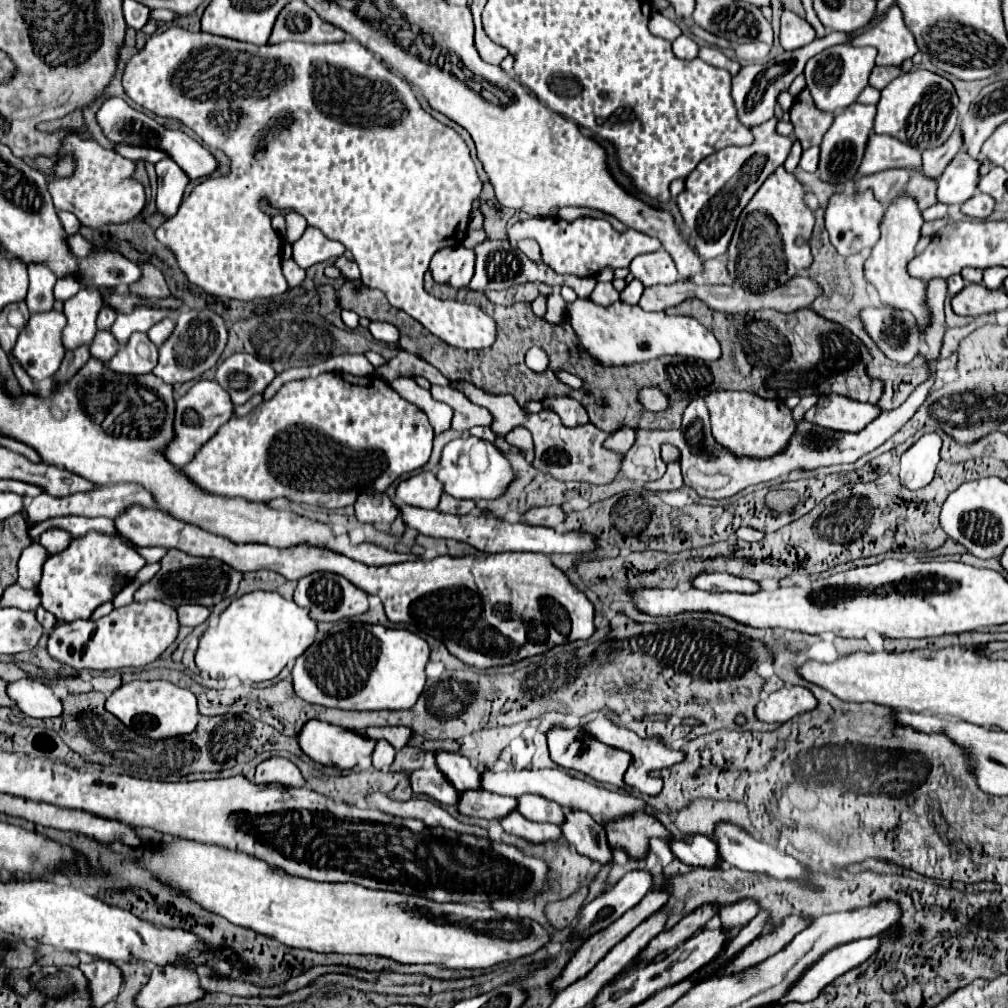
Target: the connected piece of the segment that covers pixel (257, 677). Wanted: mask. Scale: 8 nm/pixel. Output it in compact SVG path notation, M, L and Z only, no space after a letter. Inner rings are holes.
M249 592L233 600L221 614L215 628L207 628L199 638L199 648L195 652L195 664L201 672L211 678L231 678L237 676L243 682L265 682L273 680L291 660L301 656L305 648L313 642L317 634L315 620L309 618L309 610L285 600L277 592Z

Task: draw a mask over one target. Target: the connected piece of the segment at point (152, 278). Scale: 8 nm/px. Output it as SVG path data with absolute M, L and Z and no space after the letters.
M141 262L141 280L129 286L129 292L133 296L143 296L143 298L165 298L165 278L153 264Z

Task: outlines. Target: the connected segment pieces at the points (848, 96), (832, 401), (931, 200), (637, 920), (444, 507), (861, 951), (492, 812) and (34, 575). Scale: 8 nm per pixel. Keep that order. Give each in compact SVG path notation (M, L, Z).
M849 42L835 44L831 48L825 48L817 56L813 56L813 60L809 60L809 64L805 66L805 78L817 108L823 108L835 114L847 108L849 104L853 104L861 94L861 90L869 84L869 76L875 66L875 56L877 56L877 48L871 48L871 46L859 48Z
M829 394L829 396L819 396L817 404L805 412L805 420L831 430L859 432L879 414L881 410L877 404L857 402L849 396Z
M919 168L911 176L911 180L907 184L907 192L911 196L915 196L917 202L919 202L919 208L925 210L925 208L929 208L929 206L933 206L937 202L937 196L935 196L937 180L935 178L927 178Z
M649 892L639 904L635 904L629 912L625 912L619 920L615 920L611 926L607 926L603 932L597 932L595 936L591 936L579 950L577 950L577 954L571 958L571 962L565 966L565 970L563 970L563 974L553 982L553 988L555 990L563 990L563 988L567 988L569 984L573 984L575 980L579 980L579 978L583 978L615 944L619 944L635 926L639 926L641 922L645 922L653 912L657 912L663 904L667 902L667 894L665 892Z
M443 494L441 502L439 502L439 510L447 512L447 514L457 514L459 512L459 500L449 496L449 494Z
M873 936L865 940L853 940L841 948L835 948L833 952L827 952L779 1002L809 1002L817 998L829 982L865 962L879 948L879 942L881 936Z
M465 792L461 794L461 804L457 806L461 814L485 818L485 820L503 820L517 810L517 800L499 796L493 792Z
M33 544L31 548L25 548L21 558L19 558L19 578L17 584L25 590L37 588L41 580L41 568L45 560L49 558L47 550L41 544Z

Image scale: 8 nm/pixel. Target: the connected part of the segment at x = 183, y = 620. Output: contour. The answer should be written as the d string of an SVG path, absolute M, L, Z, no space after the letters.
M179 606L177 616L179 616L181 626L195 628L209 616L209 608L205 608L205 606Z

